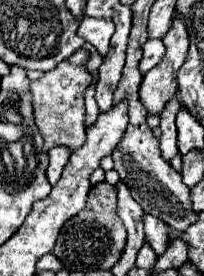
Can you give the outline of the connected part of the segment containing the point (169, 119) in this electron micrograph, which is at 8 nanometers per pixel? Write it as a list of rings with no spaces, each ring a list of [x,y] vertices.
[[[173,98],[167,104],[165,112],[161,114],[161,132],[163,134],[161,134],[161,140],[159,142],[161,142],[161,154],[163,154],[163,158],[167,162],[179,154],[179,146],[177,146],[177,126],[175,126],[175,116],[177,116],[179,108],[181,108],[179,100]]]

